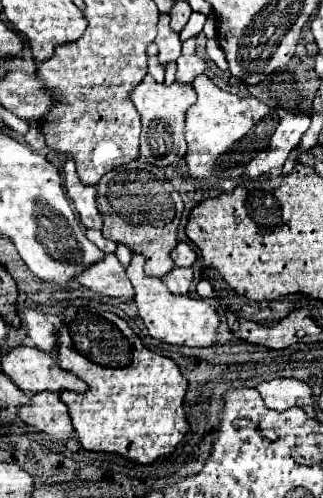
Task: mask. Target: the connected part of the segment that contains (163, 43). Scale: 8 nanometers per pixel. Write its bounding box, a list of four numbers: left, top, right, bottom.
[156,16,182,68]

